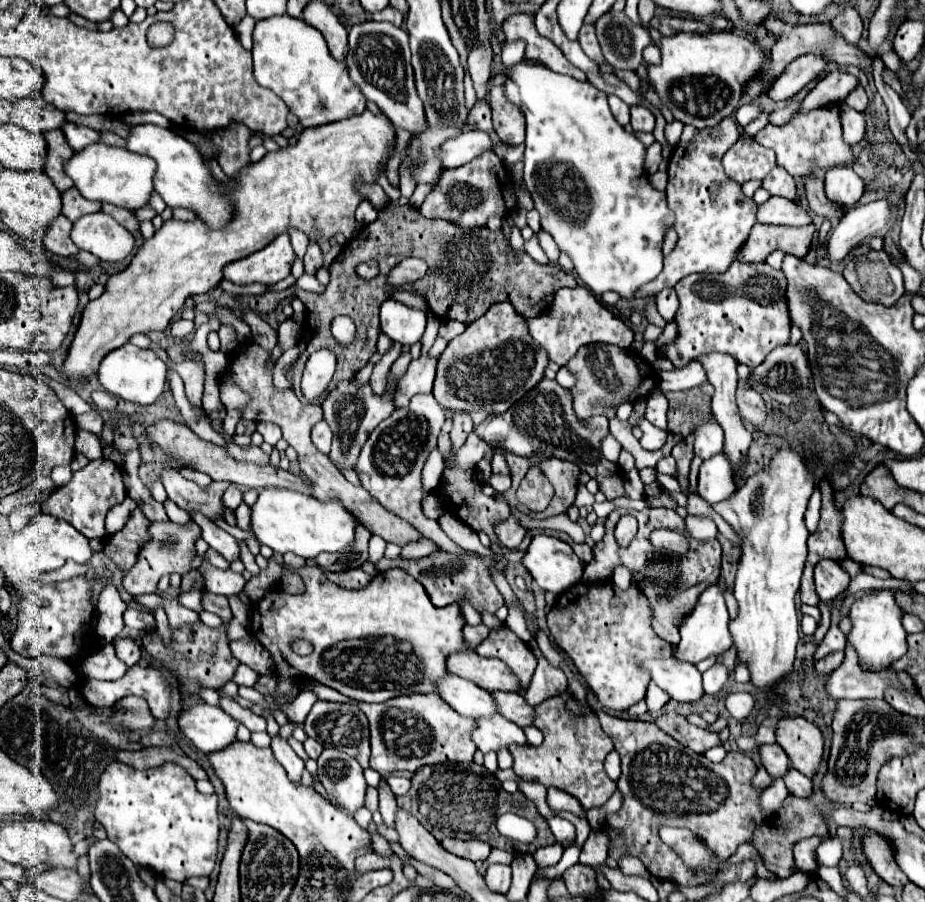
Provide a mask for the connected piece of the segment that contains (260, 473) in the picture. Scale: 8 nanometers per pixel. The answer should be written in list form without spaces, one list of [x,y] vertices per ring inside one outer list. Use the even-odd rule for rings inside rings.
[[[160,420],[156,424],[152,424],[148,428],[148,438],[152,442],[156,442],[164,452],[168,452],[172,458],[176,458],[178,462],[184,462],[188,466],[192,466],[194,470],[206,472],[212,480],[226,480],[232,484],[240,484],[240,486],[248,486],[248,488],[286,488],[286,490],[294,490],[294,492],[304,492],[306,496],[312,496],[310,484],[302,478],[296,476],[292,472],[286,472],[282,468],[272,468],[272,466],[256,466],[256,464],[246,464],[246,462],[238,462],[234,458],[228,456],[228,452],[222,446],[210,444],[206,440],[200,440],[188,426],[184,424],[176,424],[172,420]]]

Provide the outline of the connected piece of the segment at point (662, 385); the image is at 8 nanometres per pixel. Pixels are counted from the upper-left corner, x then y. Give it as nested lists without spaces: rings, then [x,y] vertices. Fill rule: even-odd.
[[[690,362],[684,368],[676,368],[672,372],[660,372],[658,374],[658,388],[668,392],[668,390],[688,390],[694,386],[704,386],[706,372],[698,362]]]

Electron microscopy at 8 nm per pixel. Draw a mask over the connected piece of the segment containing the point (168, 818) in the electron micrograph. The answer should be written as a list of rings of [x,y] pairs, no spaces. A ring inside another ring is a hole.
[[[110,762],[106,766],[106,770],[102,772],[100,780],[98,780],[98,802],[96,802],[96,810],[94,810],[94,816],[96,820],[106,828],[108,832],[108,840],[112,840],[114,844],[120,846],[120,850],[136,864],[136,866],[148,866],[148,868],[154,868],[156,874],[164,876],[164,878],[170,878],[170,880],[178,880],[178,882],[184,882],[186,878],[192,878],[192,876],[210,876],[212,868],[214,868],[214,862],[216,862],[216,846],[218,846],[218,796],[212,794],[212,796],[204,796],[196,790],[194,786],[194,778],[180,766],[180,764],[162,764],[158,768],[146,768],[146,770],[136,770],[136,768],[130,768],[122,762]]]

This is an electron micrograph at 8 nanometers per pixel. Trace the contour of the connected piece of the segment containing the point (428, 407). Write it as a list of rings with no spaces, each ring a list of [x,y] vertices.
[[[416,394],[410,400],[410,406],[394,410],[386,420],[378,424],[378,428],[370,434],[366,440],[356,472],[362,480],[362,486],[390,512],[396,516],[404,518],[410,522],[416,530],[420,530],[426,538],[434,540],[442,550],[446,552],[458,552],[458,554],[472,554],[462,550],[452,538],[446,536],[446,532],[440,528],[436,520],[430,520],[422,514],[422,482],[420,482],[420,472],[422,466],[430,454],[430,450],[436,448],[440,428],[444,424],[444,408],[436,402],[432,394]]]

